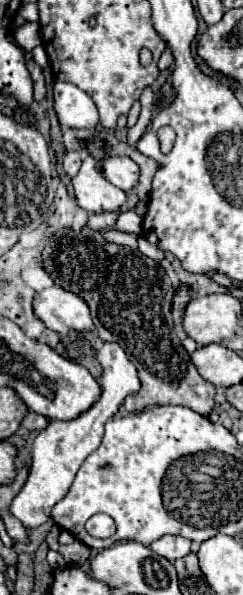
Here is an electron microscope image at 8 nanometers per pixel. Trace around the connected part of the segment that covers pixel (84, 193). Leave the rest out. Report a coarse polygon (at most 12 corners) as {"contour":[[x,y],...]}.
{"contour":[[86,157],[72,179],[76,201],[88,213],[118,211],[126,193]]}

